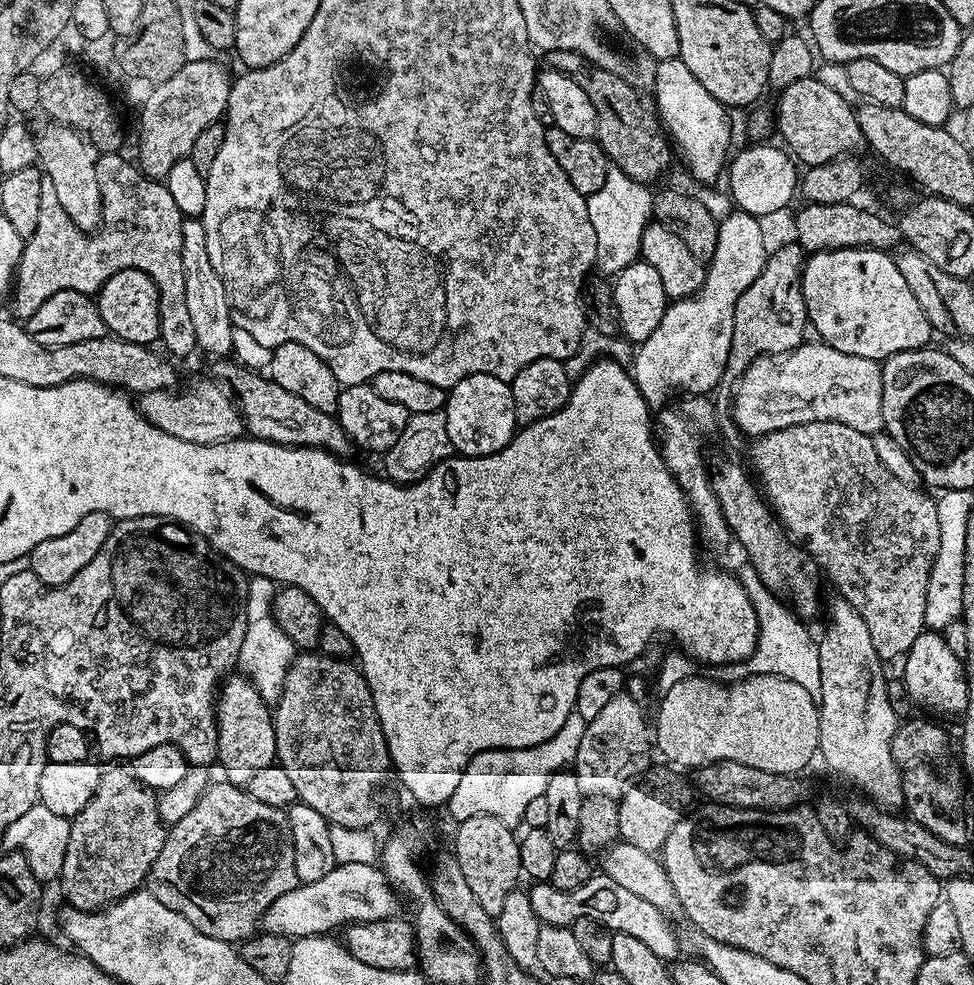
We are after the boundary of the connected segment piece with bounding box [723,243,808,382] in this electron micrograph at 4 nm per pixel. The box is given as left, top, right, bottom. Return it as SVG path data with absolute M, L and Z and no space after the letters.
M797 243L767 253L764 269L738 298L734 310L734 334L724 370L725 381L739 380L760 356L778 356L805 343L803 327L808 323L808 311L800 289L805 259L806 253Z

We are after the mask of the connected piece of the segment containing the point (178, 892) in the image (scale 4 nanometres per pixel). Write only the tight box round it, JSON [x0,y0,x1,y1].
[146,782,300,942]

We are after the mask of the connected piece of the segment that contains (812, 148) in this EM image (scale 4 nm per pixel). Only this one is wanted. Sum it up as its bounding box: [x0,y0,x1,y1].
[774,76,864,166]

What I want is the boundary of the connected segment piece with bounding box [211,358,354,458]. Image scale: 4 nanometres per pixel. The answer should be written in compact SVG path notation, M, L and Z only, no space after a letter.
M216 358L211 361L211 375L227 386L240 410L247 435L253 440L265 440L271 444L289 444L291 448L321 448L341 458L351 457L352 440L342 430L340 421L330 412L310 406L302 398L290 394L290 390L278 386L267 375L246 368L232 358Z

